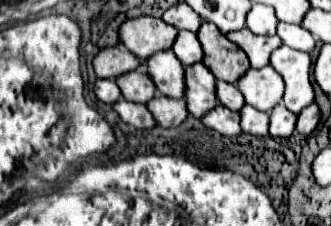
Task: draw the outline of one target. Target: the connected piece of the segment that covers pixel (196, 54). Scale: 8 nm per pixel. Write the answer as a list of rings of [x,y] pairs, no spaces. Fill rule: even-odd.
[[[179,31],[175,43],[173,43],[173,51],[177,55],[177,59],[189,67],[189,65],[195,65],[199,61],[203,61],[203,47],[197,39],[195,33],[189,33],[189,31]]]

